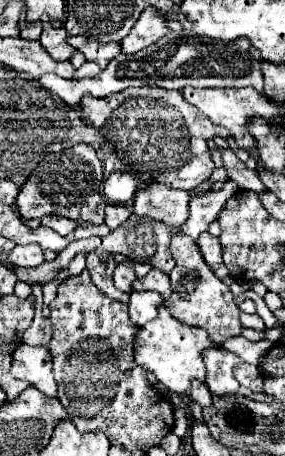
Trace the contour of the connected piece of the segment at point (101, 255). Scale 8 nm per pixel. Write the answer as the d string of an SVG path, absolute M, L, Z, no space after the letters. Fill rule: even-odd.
M96 248L94 252L88 254L88 272L92 276L92 282L98 286L98 290L102 290L106 296L110 296L112 300L120 300L120 302L128 302L130 294L128 292L122 292L114 286L112 282L112 272L116 268L116 262L114 262L114 254L110 254L108 250L104 248Z

